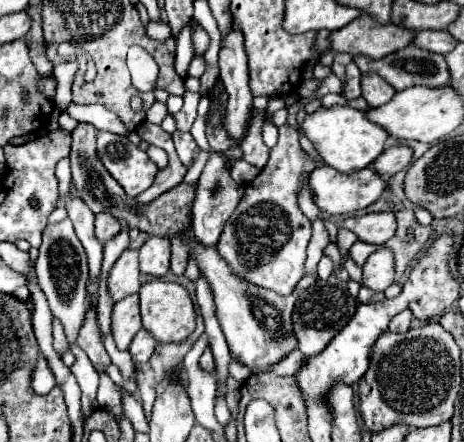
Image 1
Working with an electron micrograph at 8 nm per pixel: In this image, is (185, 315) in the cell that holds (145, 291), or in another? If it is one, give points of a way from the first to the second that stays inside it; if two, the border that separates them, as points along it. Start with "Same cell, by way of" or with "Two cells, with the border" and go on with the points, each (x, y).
Same cell, by way of (171, 306)

